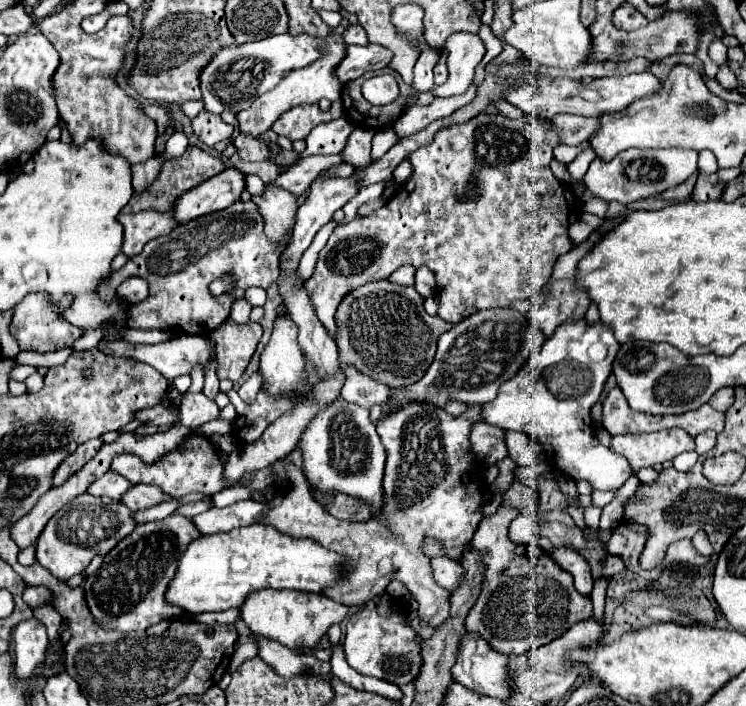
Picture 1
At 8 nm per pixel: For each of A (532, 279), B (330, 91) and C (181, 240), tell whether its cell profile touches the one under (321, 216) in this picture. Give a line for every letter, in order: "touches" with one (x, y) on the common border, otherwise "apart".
A: touches (311, 243)
B: apart
C: touches (279, 256)

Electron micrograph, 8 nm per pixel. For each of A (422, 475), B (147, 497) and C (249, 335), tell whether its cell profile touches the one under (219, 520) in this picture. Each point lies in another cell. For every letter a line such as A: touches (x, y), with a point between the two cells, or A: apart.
A: touches (263, 512)
B: apart
C: apart

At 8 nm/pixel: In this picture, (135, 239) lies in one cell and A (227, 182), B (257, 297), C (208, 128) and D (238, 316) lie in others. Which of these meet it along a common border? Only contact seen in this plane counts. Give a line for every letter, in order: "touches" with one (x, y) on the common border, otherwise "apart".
A: touches (173, 216)
B: apart
C: apart
D: apart

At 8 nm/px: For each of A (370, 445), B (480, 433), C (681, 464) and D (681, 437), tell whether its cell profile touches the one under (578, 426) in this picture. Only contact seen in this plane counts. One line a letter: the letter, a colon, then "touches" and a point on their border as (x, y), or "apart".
A: apart
B: touches (493, 425)
C: apart
D: touches (623, 457)

